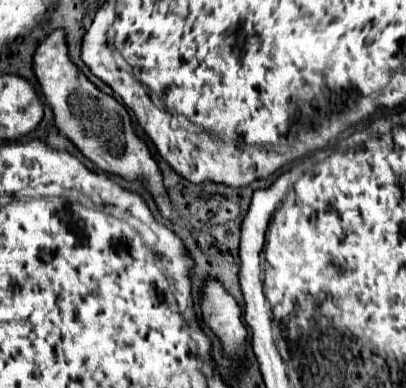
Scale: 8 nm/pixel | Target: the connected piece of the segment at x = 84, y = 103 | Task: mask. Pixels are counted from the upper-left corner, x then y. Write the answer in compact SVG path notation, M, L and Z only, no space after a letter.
M64 29L52 31L36 49L34 53L34 73L42 85L48 103L54 109L56 125L60 133L64 133L78 149L94 161L102 171L122 175L126 179L144 179L156 199L158 209L164 217L172 219L172 203L168 193L162 185L162 175L158 171L156 161L150 155L148 143L142 141L134 127L132 117L128 115L126 107L114 99L112 95L102 93L70 59L68 55L68 35Z

